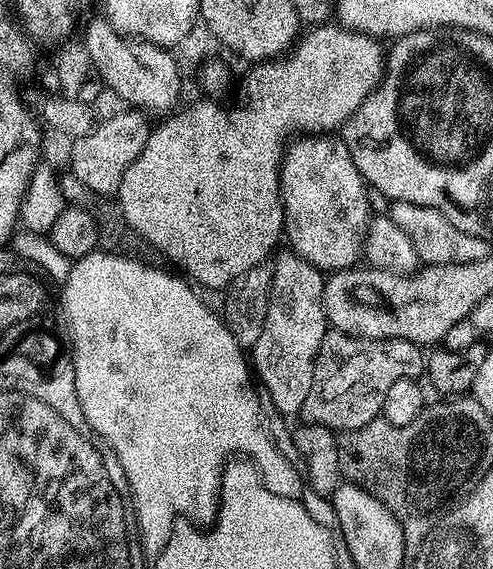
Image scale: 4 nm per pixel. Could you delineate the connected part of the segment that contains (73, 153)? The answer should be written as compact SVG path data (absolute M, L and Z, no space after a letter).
M122 109L119 115L99 122L84 137L74 139L74 148L70 151L70 171L98 197L113 196L120 189L120 181L124 181L124 169L140 157L140 149L148 141L152 123L145 119L147 116L138 109Z

